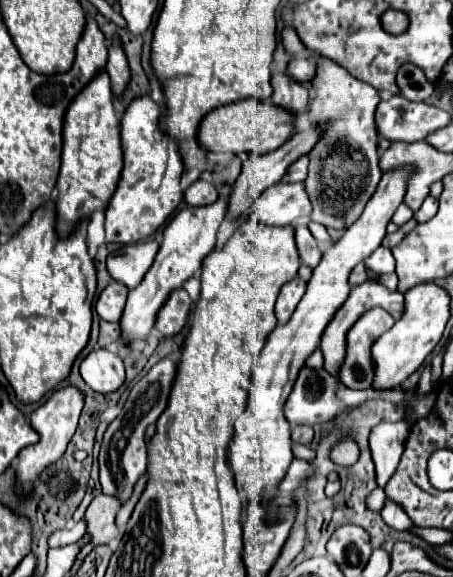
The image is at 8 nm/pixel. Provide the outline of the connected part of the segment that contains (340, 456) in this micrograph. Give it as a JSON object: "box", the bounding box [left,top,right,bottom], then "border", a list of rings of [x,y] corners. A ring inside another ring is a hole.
{"box":[332,439,358,465],"border":[[[346,439],[346,441],[340,441],[334,449],[332,449],[332,459],[334,463],[338,465],[354,465],[356,459],[358,459],[358,447],[352,439]]]}

